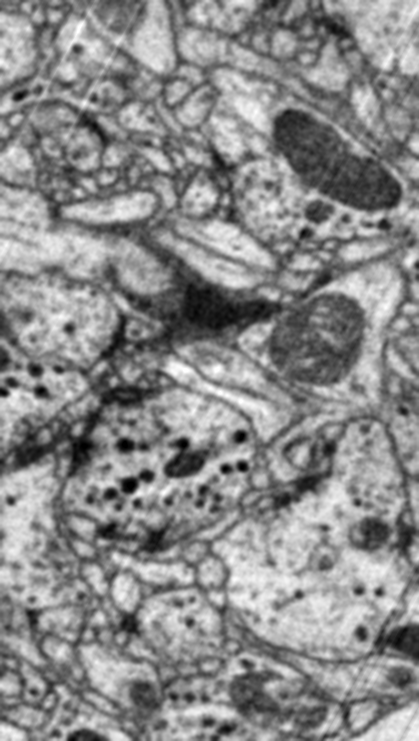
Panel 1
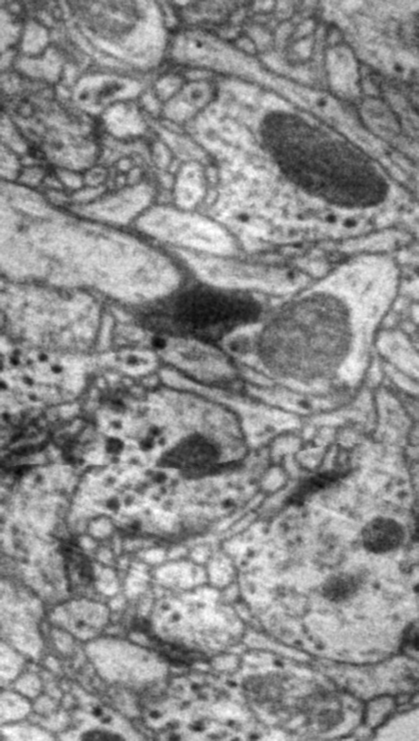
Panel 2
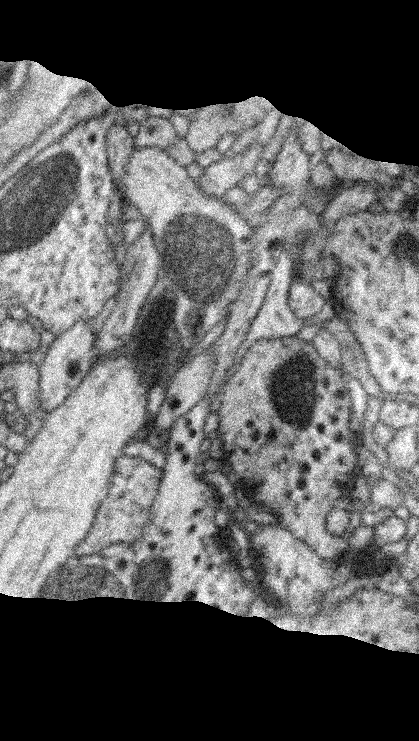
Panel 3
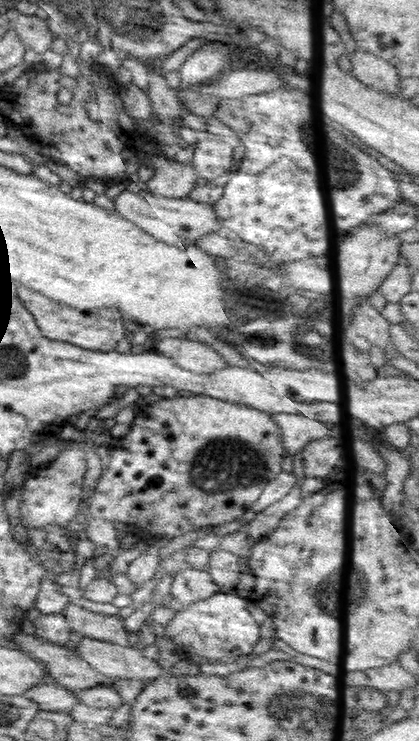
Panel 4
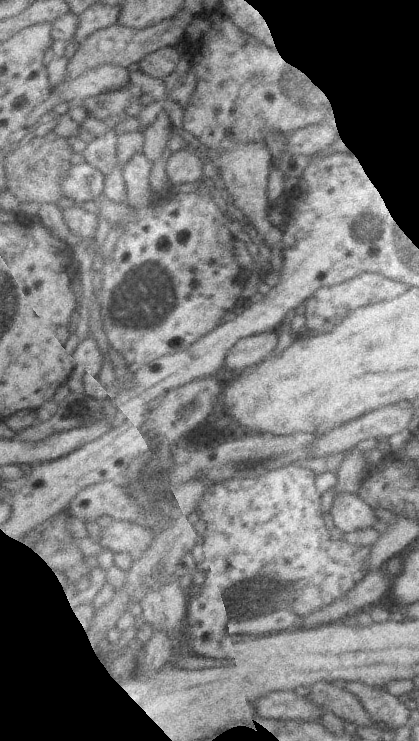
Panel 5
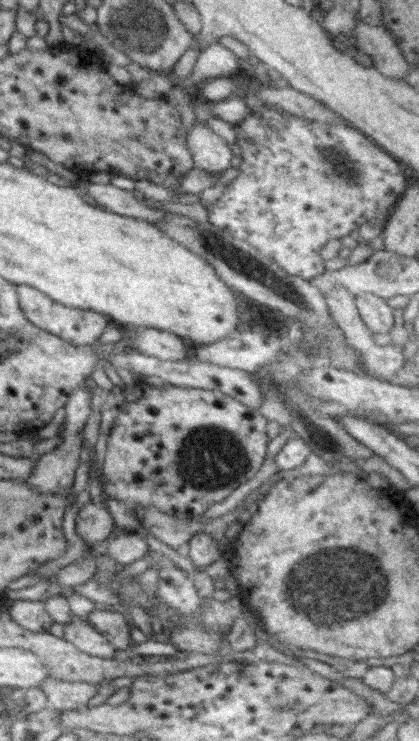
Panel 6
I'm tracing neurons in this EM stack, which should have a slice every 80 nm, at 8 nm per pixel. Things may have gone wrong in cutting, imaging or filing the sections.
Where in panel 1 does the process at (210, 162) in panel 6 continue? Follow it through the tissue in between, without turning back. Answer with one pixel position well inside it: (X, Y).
(201, 198)

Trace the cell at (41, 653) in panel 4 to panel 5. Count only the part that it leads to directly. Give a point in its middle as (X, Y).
(120, 46)

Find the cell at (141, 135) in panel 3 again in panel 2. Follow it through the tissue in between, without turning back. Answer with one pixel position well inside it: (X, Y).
(417, 273)

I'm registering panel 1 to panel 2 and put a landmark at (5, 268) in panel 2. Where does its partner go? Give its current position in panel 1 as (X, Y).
(18, 268)

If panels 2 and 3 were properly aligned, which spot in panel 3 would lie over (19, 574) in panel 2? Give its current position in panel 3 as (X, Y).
(366, 612)

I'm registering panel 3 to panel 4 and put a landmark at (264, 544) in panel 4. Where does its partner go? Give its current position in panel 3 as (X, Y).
(378, 372)

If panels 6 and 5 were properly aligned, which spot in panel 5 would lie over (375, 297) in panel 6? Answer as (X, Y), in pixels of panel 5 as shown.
(146, 548)

